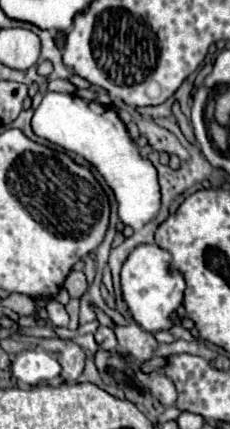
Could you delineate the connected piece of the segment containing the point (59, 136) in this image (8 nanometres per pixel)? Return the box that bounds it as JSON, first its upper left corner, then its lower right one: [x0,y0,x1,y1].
[32,91,160,229]

